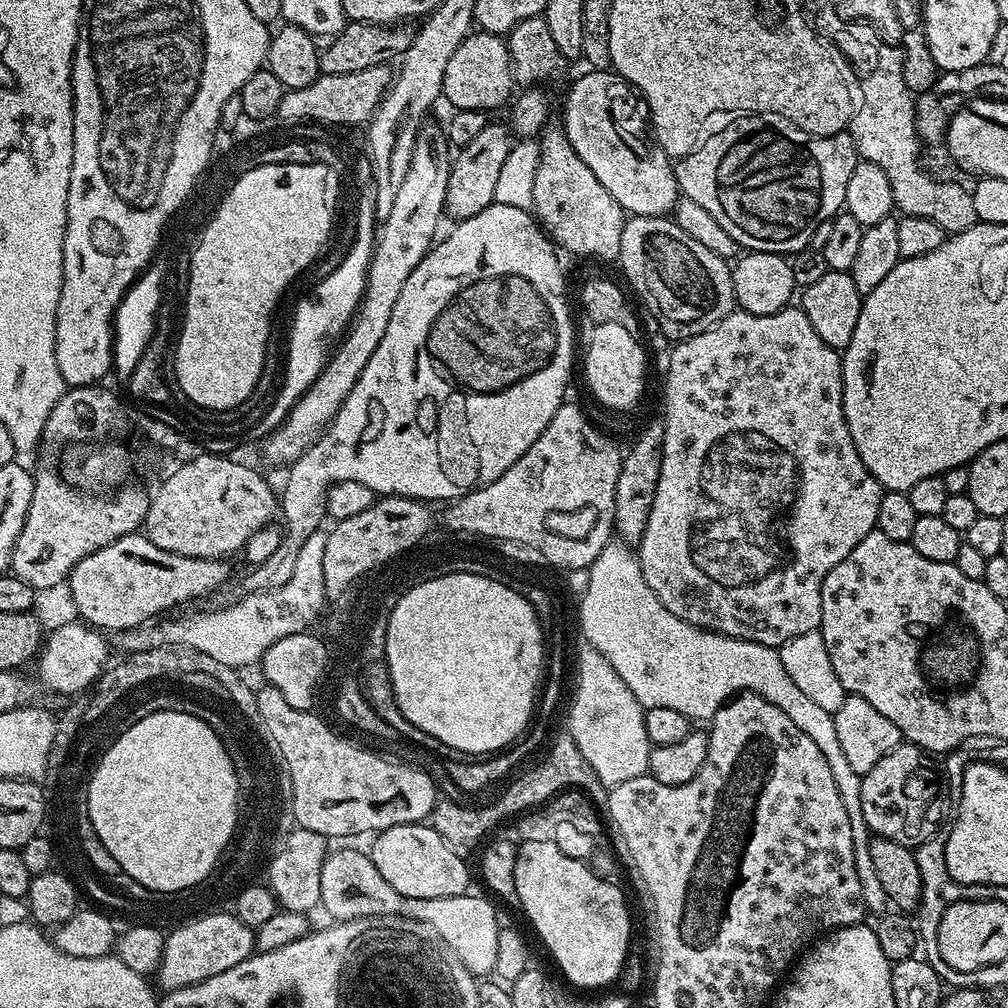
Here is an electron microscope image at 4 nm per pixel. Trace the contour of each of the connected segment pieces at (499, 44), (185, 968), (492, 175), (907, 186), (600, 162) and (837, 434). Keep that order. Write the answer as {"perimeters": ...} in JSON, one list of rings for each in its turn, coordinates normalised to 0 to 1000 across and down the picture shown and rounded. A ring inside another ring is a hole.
{"perimeters":[[[[469,30],[450,50],[446,63],[442,64],[442,73],[438,77],[440,86],[438,95],[448,102],[449,108],[478,109],[487,112],[488,107],[496,107],[505,102],[510,95],[507,55],[504,53],[504,41],[499,35]]],[[[218,909],[207,913],[197,913],[186,920],[181,915],[163,931],[163,945],[157,971],[163,984],[172,984],[174,980],[192,978],[204,970],[212,970],[218,964],[228,962],[236,954],[251,947],[254,939],[254,926],[244,915],[235,910]]],[[[486,121],[482,125],[482,129],[477,129],[461,147],[455,148],[447,156],[448,168],[446,169],[446,177],[442,181],[440,209],[445,215],[449,214],[449,219],[455,220],[466,216],[470,212],[482,208],[482,204],[486,204],[491,199],[490,188],[494,185],[496,174],[498,173],[498,165],[502,165],[502,157],[506,153],[509,142],[510,135],[503,122],[492,123],[492,121]]],[[[825,24],[820,43],[827,46],[838,61],[845,63],[853,78],[853,108],[843,119],[843,134],[849,142],[853,159],[867,161],[883,177],[889,206],[898,214],[923,216],[938,232],[965,226],[970,221],[966,212],[963,189],[945,181],[934,181],[915,166],[915,140],[909,127],[907,92],[895,77],[895,51],[880,39],[865,36],[861,28]]],[[[583,69],[567,83],[560,99],[560,120],[558,126],[569,153],[585,165],[589,177],[605,188],[609,200],[619,206],[620,211],[629,214],[663,214],[671,204],[673,188],[668,160],[645,134],[643,105],[638,102],[630,87],[607,69]]],[[[783,304],[777,306],[775,310],[759,313],[727,308],[723,313],[716,315],[709,323],[700,326],[696,331],[674,338],[662,350],[661,355],[663,355],[663,366],[659,369],[657,470],[653,470],[653,486],[649,486],[649,502],[645,502],[645,514],[641,518],[641,526],[633,541],[637,573],[641,577],[641,581],[645,581],[645,585],[649,585],[653,597],[657,597],[657,601],[661,601],[661,605],[665,605],[665,609],[669,609],[669,613],[677,613],[677,617],[685,617],[689,623],[713,627],[715,631],[726,631],[729,635],[752,637],[761,643],[773,645],[777,639],[784,637],[784,633],[792,633],[792,629],[809,627],[813,624],[815,613],[815,577],[819,573],[819,569],[823,569],[823,565],[827,565],[827,562],[831,562],[831,558],[835,558],[835,554],[839,554],[839,550],[843,550],[843,546],[847,546],[847,542],[851,542],[851,538],[855,538],[855,534],[859,534],[859,530],[870,527],[871,498],[875,498],[878,489],[878,485],[873,483],[872,478],[863,470],[863,466],[859,466],[859,458],[855,458],[855,454],[851,454],[851,442],[847,442],[847,435],[843,435],[843,423],[839,423],[839,411],[835,399],[837,359],[834,350],[830,346],[819,343],[819,339],[815,339],[815,335],[812,335],[808,323],[804,323],[804,315],[800,315],[800,312],[795,310],[793,305]]]]}

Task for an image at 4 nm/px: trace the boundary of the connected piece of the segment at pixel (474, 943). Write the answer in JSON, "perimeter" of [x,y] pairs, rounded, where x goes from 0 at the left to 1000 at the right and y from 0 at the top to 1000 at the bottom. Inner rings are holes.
{"perimeter":[[[337,841],[326,844],[325,850],[321,852],[319,859],[319,879],[317,880],[318,902],[329,908],[330,914],[354,913],[355,911],[367,911],[368,909],[403,909],[412,913],[421,913],[431,923],[438,927],[438,931],[454,946],[454,950],[464,959],[468,967],[473,970],[480,970],[483,964],[487,965],[492,958],[494,950],[494,927],[498,920],[498,914],[492,910],[492,901],[487,897],[489,894],[483,888],[468,889],[461,887],[458,889],[447,889],[446,891],[431,891],[430,893],[420,893],[419,891],[403,891],[375,867],[375,859],[371,859],[368,848],[364,844],[356,845],[353,841]]]}

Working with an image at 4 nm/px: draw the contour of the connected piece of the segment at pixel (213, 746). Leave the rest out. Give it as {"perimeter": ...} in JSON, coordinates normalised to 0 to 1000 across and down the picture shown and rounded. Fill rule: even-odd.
{"perimeter":[[[153,706],[140,715],[134,716],[127,724],[120,728],[97,754],[91,764],[87,778],[87,812],[92,817],[92,823],[99,829],[101,838],[117,855],[120,866],[128,868],[134,875],[155,885],[169,885],[191,881],[193,877],[200,877],[204,873],[206,857],[210,857],[210,849],[218,845],[218,837],[224,837],[224,831],[233,822],[232,798],[235,796],[235,776],[232,765],[224,761],[222,746],[217,745],[218,730],[200,712],[190,708],[177,706]]]}

